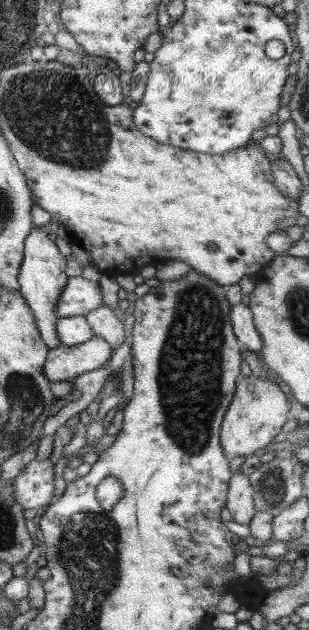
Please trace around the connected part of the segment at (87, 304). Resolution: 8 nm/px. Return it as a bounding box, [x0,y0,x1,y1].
[58,276,104,317]

